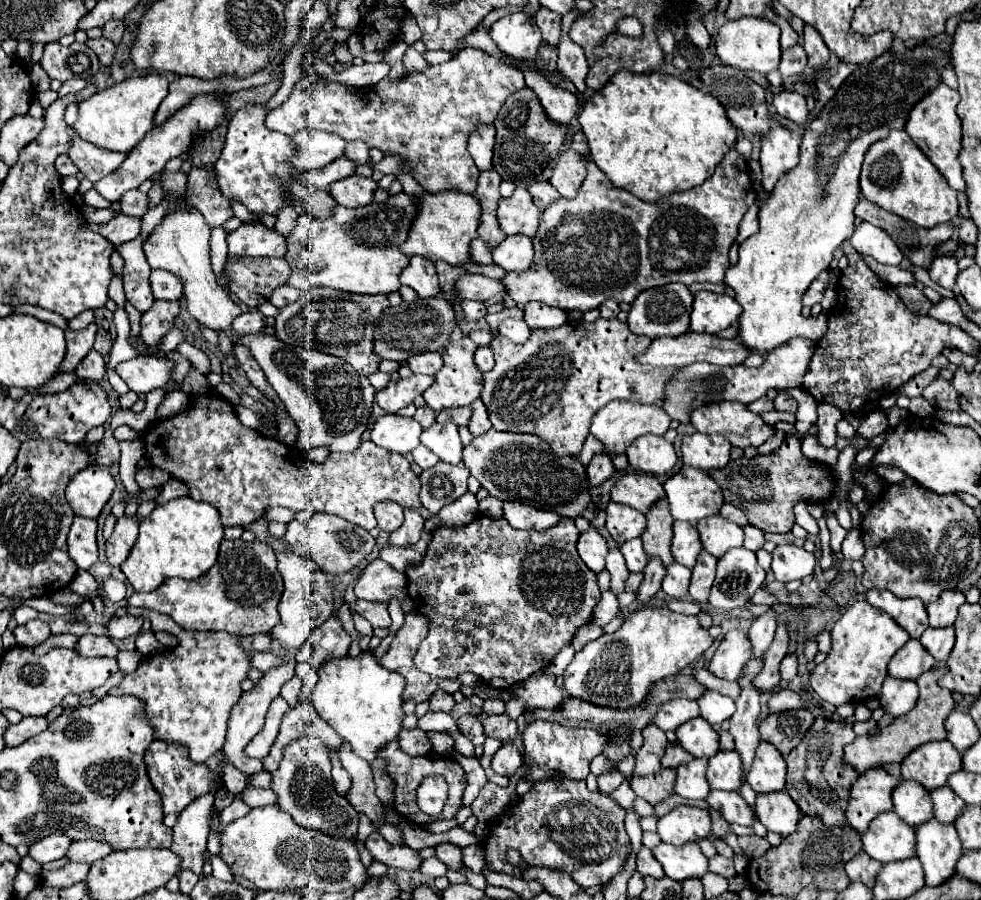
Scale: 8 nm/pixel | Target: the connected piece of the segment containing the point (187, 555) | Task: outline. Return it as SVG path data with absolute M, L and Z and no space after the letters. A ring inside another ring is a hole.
M178 497L158 505L152 515L140 523L136 545L130 549L120 569L134 591L152 591L168 577L198 579L216 561L222 537L222 523L216 507L194 501L192 497Z

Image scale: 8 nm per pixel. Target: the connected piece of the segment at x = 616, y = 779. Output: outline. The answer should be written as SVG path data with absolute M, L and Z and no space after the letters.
M612 769L612 771L602 773L598 777L598 787L600 787L602 793L612 793L612 791L616 791L622 785L622 781L624 781L624 777L616 769Z

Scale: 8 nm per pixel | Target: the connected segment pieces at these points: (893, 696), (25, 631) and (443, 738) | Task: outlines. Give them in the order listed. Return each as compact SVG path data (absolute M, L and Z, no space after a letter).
M886 677L878 699L880 699L880 705L886 709L886 713L890 713L892 717L904 715L916 705L918 685L912 679Z
M34 619L34 621L28 621L26 625L18 625L14 629L14 635L16 635L16 641L20 645L36 647L50 637L50 627L48 627L48 623L40 621L40 619Z
M428 733L430 741L432 741L432 749L434 753L450 753L452 751L452 739L446 733Z

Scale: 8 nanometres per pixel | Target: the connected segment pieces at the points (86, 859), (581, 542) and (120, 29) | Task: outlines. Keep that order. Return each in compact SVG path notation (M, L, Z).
M74 841L66 853L68 861L76 863L94 863L96 859L102 859L108 855L112 849L106 843L96 843L96 841Z
M596 529L584 531L580 533L578 539L578 553L590 571L600 573L606 565L606 555L608 555L606 539Z
M108 21L102 29L104 29L106 39L110 39L112 43L120 43L122 33L124 33L124 23L122 21Z

